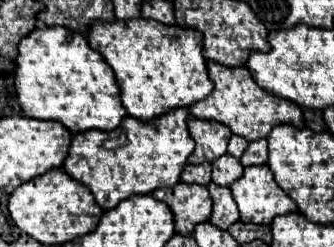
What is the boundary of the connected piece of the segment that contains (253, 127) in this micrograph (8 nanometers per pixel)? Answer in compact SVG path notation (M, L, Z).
M207 62L207 70L209 70L209 78L213 82L213 92L205 100L199 100L193 106L189 106L189 112L195 118L217 120L217 122L229 126L229 130L233 134L239 134L249 142L257 140L257 138L267 138L267 134L271 132L271 128L275 124L293 124L299 128L305 126L301 108L297 104L291 104L291 100L279 98L279 96L263 90L251 78L247 68L243 68L243 66L229 68L229 66L223 66L217 62Z

